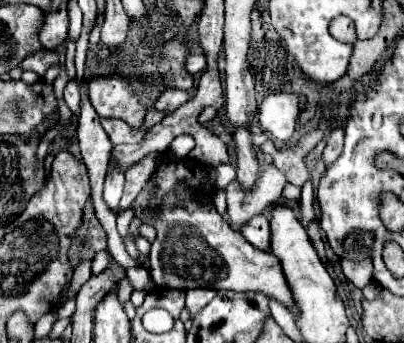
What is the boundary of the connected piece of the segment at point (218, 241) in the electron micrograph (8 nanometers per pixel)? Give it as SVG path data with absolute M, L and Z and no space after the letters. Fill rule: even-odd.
M153 178L145 184L135 200L135 216L157 230L157 240L149 252L149 272L157 286L167 288L213 288L213 290L235 290L235 292L263 292L275 298L289 312L297 314L297 304L287 286L279 258L271 252L257 250L239 232L217 214L213 204L183 202L175 194L167 194L161 208L149 208L155 198Z

